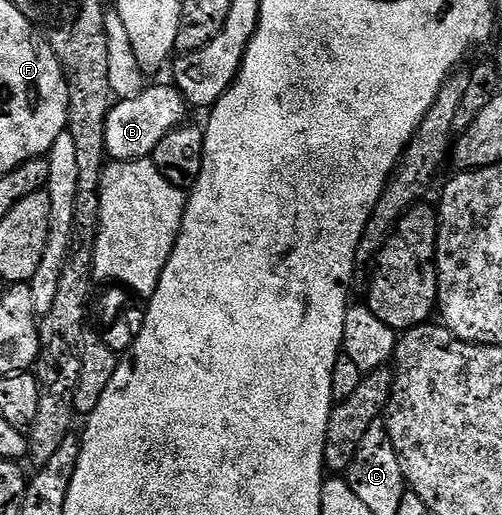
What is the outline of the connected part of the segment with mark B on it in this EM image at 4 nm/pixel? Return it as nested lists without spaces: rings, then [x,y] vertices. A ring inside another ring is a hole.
[[[167,84],[144,87],[141,94],[112,103],[111,113],[105,122],[105,146],[112,161],[148,159],[154,153],[157,142],[161,142],[169,130],[178,128],[188,119],[187,99],[179,93],[178,88]]]

